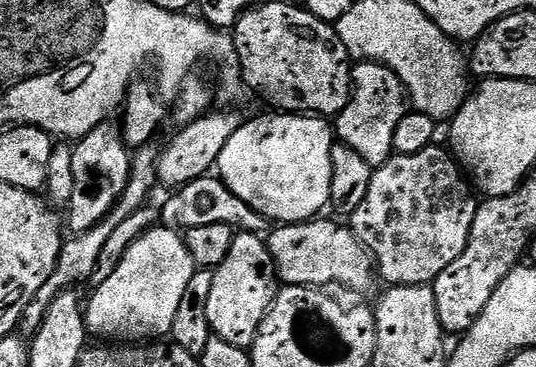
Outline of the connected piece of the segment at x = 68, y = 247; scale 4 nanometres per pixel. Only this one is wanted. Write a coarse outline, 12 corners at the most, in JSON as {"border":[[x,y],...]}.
{"border":[[153,147],[137,149],[117,206],[67,239],[53,287],[89,281],[112,232],[158,184]]}

